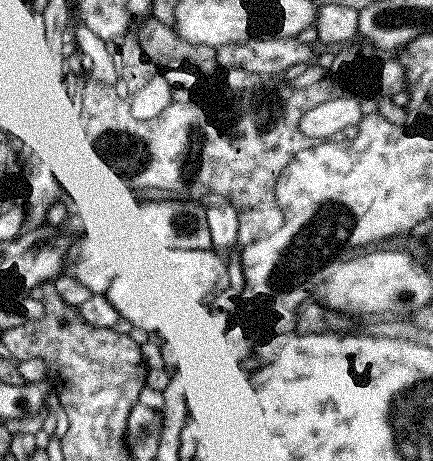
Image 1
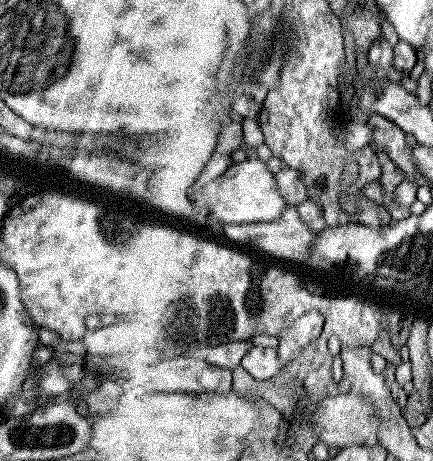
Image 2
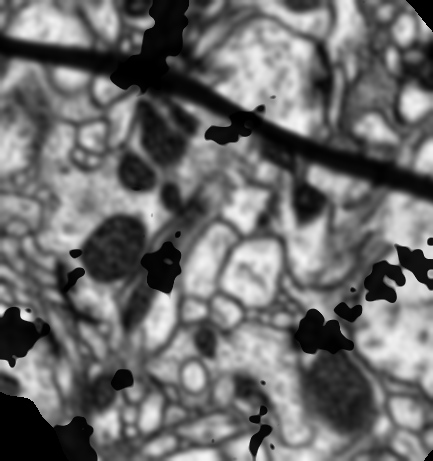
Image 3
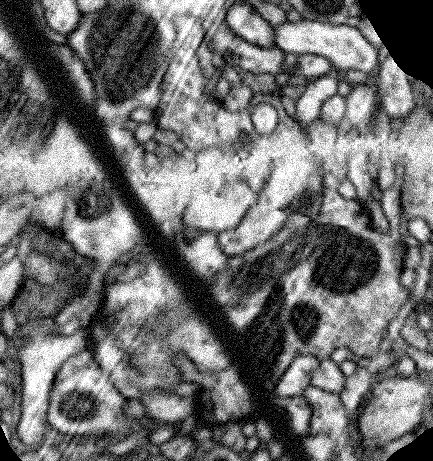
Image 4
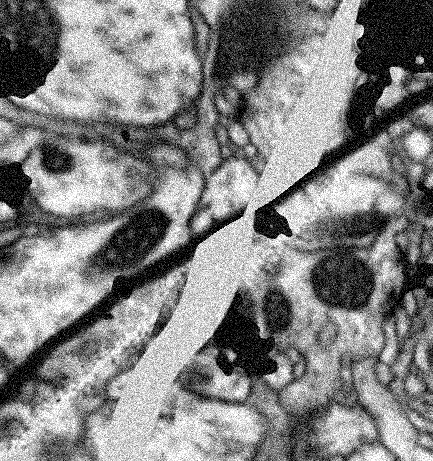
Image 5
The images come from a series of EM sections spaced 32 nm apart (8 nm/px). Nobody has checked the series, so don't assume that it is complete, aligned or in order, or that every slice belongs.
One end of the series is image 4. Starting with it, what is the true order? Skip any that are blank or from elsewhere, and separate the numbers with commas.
4, 3, 5, 2, 1

